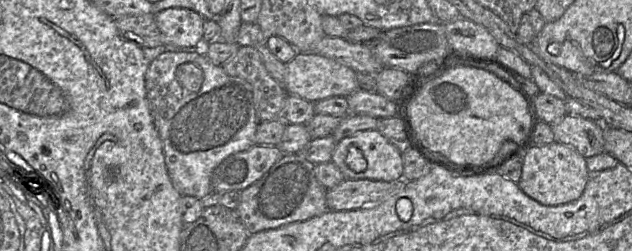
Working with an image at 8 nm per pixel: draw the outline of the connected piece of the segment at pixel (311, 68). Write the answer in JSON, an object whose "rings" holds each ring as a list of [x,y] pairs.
{"rings":[[[300,53],[286,64],[285,90],[313,103],[334,96],[348,96],[358,89],[356,71],[352,68],[319,55],[317,53]]]}

